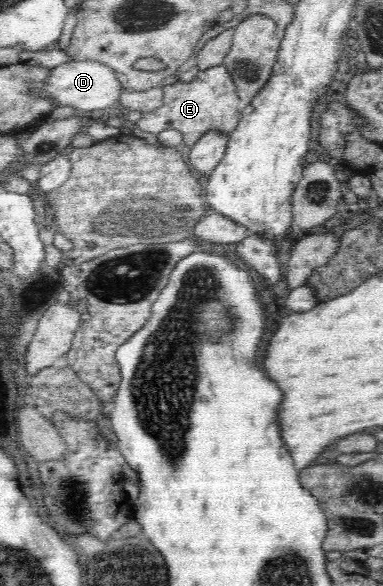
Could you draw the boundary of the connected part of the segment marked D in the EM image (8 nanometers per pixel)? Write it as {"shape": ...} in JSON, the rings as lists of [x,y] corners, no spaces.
{"shape":[[[71,60],[66,64],[57,66],[52,70],[44,88],[38,90],[42,92],[43,96],[55,100],[61,107],[71,106],[82,111],[114,108],[124,91],[121,83],[117,80],[116,73],[111,68],[91,60]]]}

